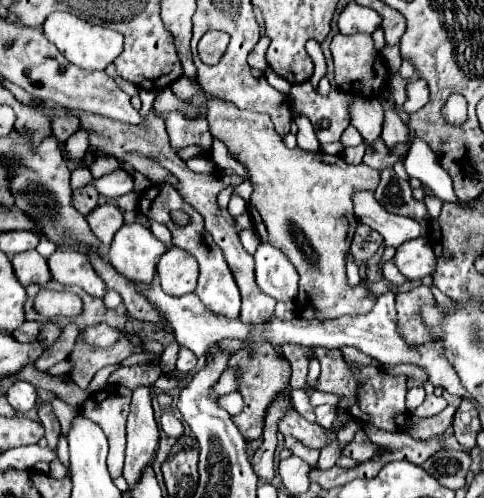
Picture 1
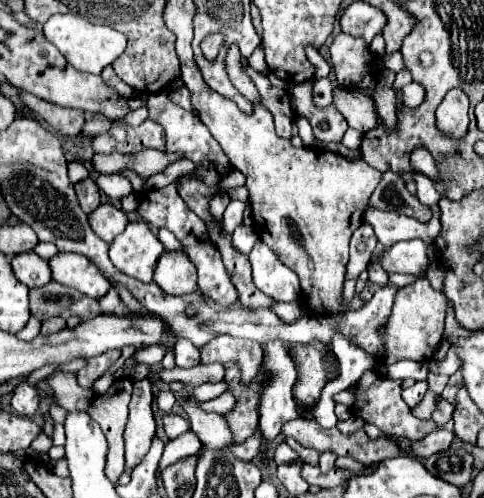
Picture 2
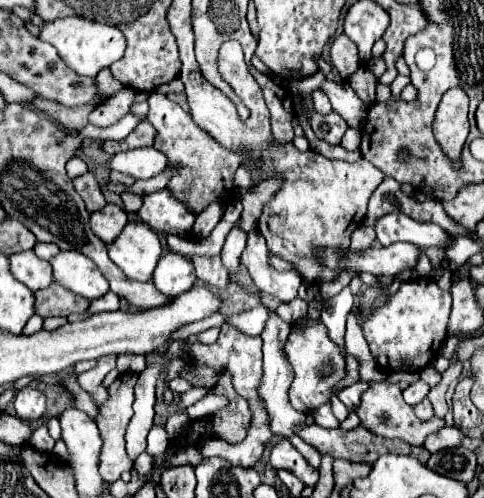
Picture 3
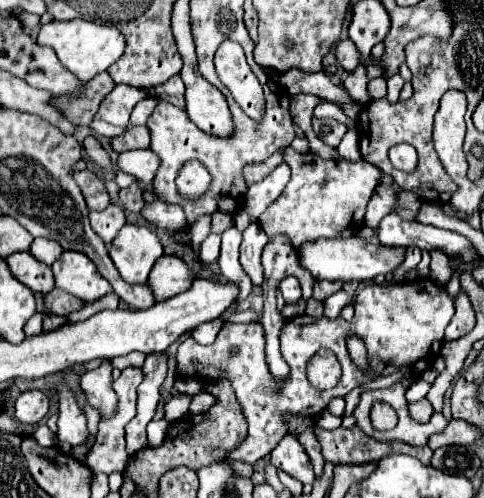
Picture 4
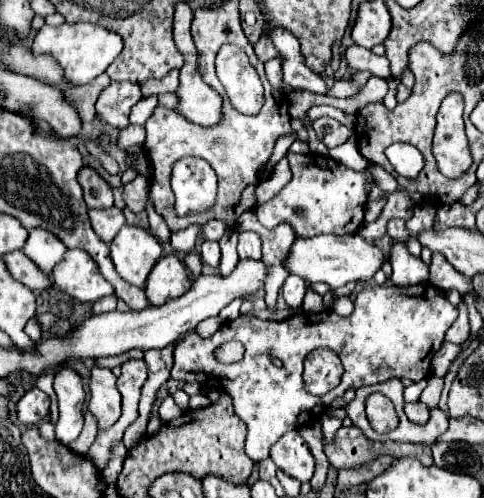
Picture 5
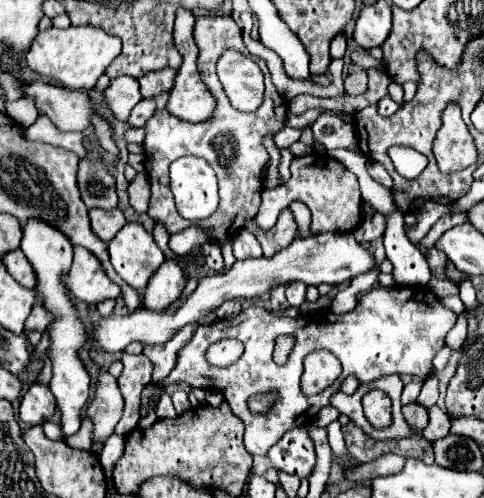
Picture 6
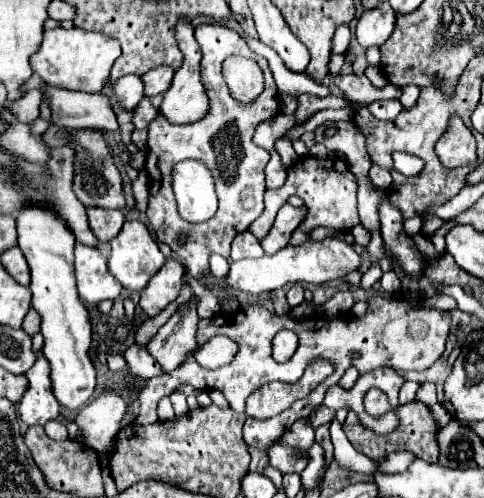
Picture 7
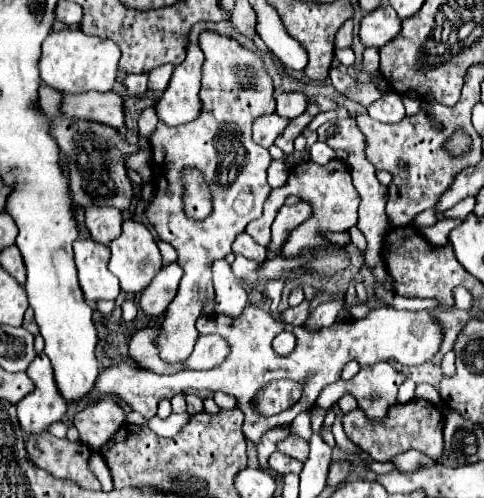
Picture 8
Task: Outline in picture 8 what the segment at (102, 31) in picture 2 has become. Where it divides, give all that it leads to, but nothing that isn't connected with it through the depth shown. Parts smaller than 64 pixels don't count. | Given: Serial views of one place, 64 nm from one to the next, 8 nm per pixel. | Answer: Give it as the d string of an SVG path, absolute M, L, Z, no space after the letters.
M62 30L52 32L42 42L42 58L40 58L40 78L54 90L66 94L82 94L82 92L106 92L112 90L118 78L118 60L120 48L106 38L86 36L80 30Z

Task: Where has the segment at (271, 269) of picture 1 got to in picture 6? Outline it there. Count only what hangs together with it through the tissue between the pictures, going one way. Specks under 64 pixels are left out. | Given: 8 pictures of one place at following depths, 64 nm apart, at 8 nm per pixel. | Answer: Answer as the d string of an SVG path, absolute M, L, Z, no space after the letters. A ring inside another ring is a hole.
M242 228L240 232L234 234L232 250L234 250L234 256L237 260L258 258L263 255L261 245L256 240L256 236L246 228ZM292 282L286 288L286 298L290 306L300 306L304 302L304 294L306 294L306 286L300 282Z

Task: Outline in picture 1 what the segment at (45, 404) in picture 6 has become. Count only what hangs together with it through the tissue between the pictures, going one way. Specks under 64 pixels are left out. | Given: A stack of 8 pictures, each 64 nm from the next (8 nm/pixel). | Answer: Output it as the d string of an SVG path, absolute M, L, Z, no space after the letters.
M18 380L6 394L6 400L10 402L10 406L14 410L18 410L20 414L28 414L34 406L36 406L36 388L30 382L22 382Z

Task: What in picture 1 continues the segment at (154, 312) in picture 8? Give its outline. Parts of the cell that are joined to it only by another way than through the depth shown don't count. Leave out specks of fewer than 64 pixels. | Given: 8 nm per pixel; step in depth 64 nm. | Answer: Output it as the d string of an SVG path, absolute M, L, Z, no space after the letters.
M172 246L170 250L164 252L164 256L158 262L156 274L160 286L170 296L182 296L196 290L196 280L198 280L196 260L192 260L192 256L188 256L180 248Z

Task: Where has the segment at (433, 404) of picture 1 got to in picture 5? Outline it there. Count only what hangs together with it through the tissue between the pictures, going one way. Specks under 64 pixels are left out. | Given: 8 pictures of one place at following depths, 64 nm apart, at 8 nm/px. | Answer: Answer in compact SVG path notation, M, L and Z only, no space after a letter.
M412 402L412 404L404 404L406 408L406 416L408 420L412 420L414 424L426 424L430 418L430 410L426 404L422 402Z

